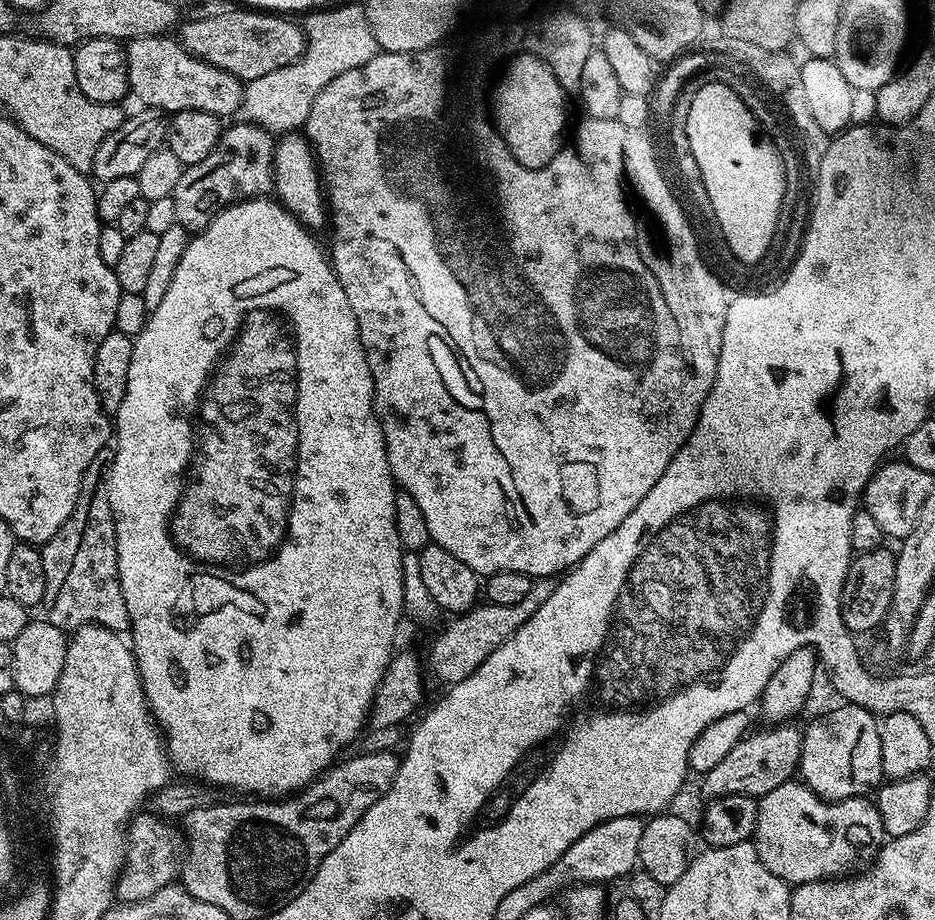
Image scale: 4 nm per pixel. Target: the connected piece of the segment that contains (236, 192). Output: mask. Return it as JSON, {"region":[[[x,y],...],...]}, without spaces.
{"region":[[[236,122],[233,128],[225,127],[214,150],[210,150],[210,154],[206,154],[206,158],[202,158],[202,162],[187,165],[182,178],[178,178],[178,186],[174,186],[170,197],[172,212],[176,215],[173,216],[175,223],[181,224],[189,234],[195,234],[204,231],[206,226],[210,226],[212,219],[223,208],[239,204],[242,200],[267,197],[274,188],[273,155],[274,136],[269,129],[261,128],[259,124],[247,122]]]}

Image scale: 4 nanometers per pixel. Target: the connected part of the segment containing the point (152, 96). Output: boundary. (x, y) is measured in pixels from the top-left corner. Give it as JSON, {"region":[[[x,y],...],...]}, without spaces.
{"region":[[[171,35],[139,36],[127,41],[128,86],[131,95],[141,100],[141,105],[158,108],[165,113],[182,110],[206,110],[221,118],[235,117],[244,97],[244,84],[234,74],[218,70],[190,54],[179,39]]]}

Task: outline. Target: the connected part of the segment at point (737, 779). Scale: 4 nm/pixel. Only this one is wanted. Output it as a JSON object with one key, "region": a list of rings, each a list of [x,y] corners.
{"region":[[[792,722],[782,723],[765,727],[765,732],[753,731],[745,736],[743,740],[738,742],[738,746],[734,746],[734,750],[730,750],[730,754],[726,754],[726,758],[722,758],[722,762],[718,762],[718,766],[714,766],[714,770],[703,773],[701,780],[704,781],[700,784],[700,792],[704,795],[703,799],[705,801],[717,800],[730,794],[746,794],[759,798],[770,794],[770,790],[778,790],[778,786],[793,779],[800,767],[800,755],[804,741],[803,731],[800,728],[796,729],[795,726],[796,724]]]}

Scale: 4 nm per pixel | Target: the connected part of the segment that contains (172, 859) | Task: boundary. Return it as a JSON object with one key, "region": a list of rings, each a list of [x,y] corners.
{"region":[[[141,811],[132,817],[126,829],[126,863],[120,870],[114,893],[117,901],[125,904],[137,904],[158,890],[169,887],[177,879],[182,868],[182,832],[175,823]]]}

